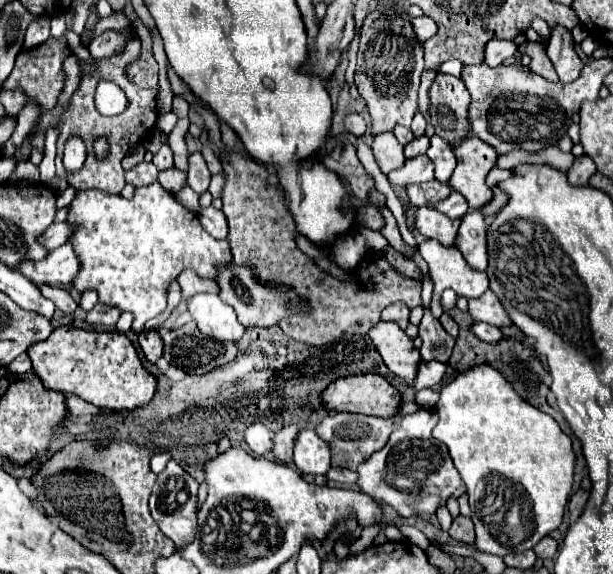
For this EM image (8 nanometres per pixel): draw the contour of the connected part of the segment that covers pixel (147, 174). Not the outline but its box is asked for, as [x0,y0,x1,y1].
[125,163,157,181]

